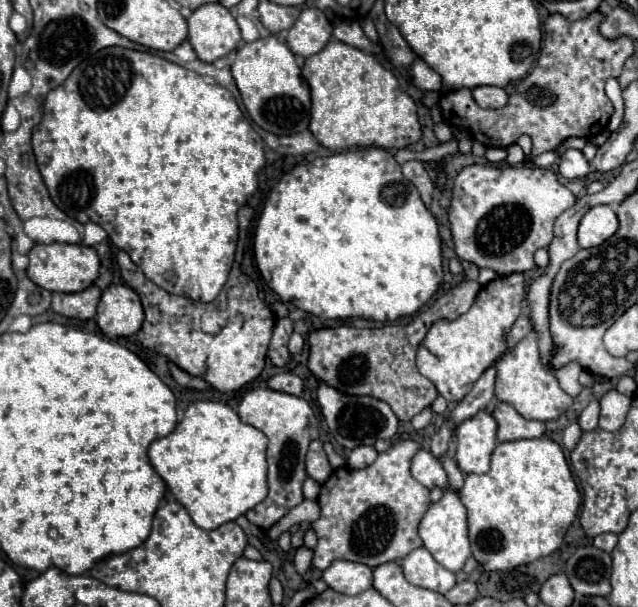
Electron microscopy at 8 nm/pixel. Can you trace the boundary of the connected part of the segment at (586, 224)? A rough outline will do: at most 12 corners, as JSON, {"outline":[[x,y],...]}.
{"outline":[[609,205],[591,207],[579,223],[579,245],[597,247],[617,231]]}

